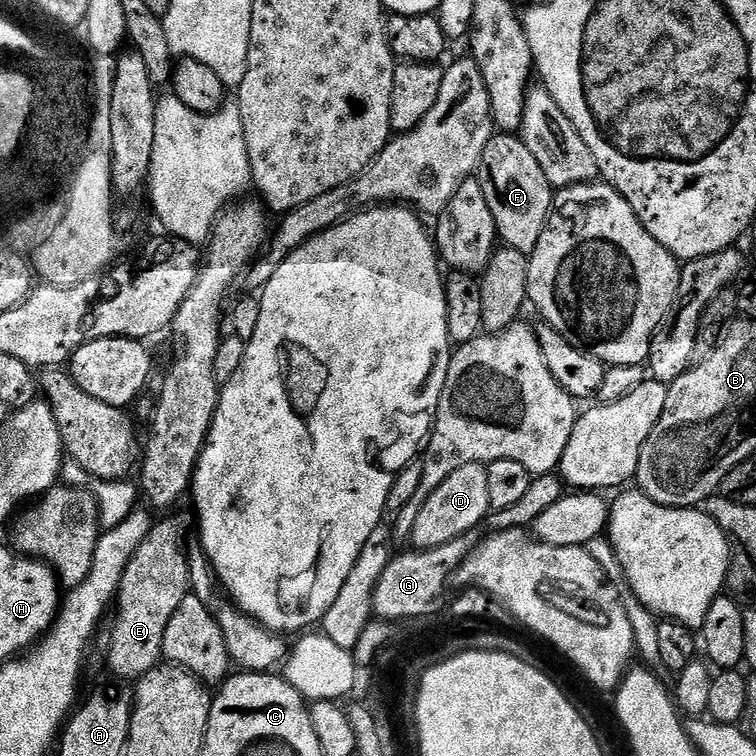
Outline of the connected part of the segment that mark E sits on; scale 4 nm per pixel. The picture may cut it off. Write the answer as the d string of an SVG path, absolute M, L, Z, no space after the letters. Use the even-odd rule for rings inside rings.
M168 516L165 520L157 519L152 525L150 534L142 538L142 546L134 550L134 558L126 566L126 574L122 574L122 582L118 594L114 598L114 612L116 617L112 620L112 629L108 632L108 668L116 676L124 680L135 682L152 668L161 663L164 650L164 635L170 618L174 618L174 610L190 594L190 581L188 579L188 554L184 535L193 531L194 520L188 516Z

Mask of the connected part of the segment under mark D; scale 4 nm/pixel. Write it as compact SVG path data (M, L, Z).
M467 464L462 470L454 470L422 506L410 535L417 549L436 548L436 540L450 542L459 536L467 536L490 516L490 494L486 487L486 467L483 464Z

